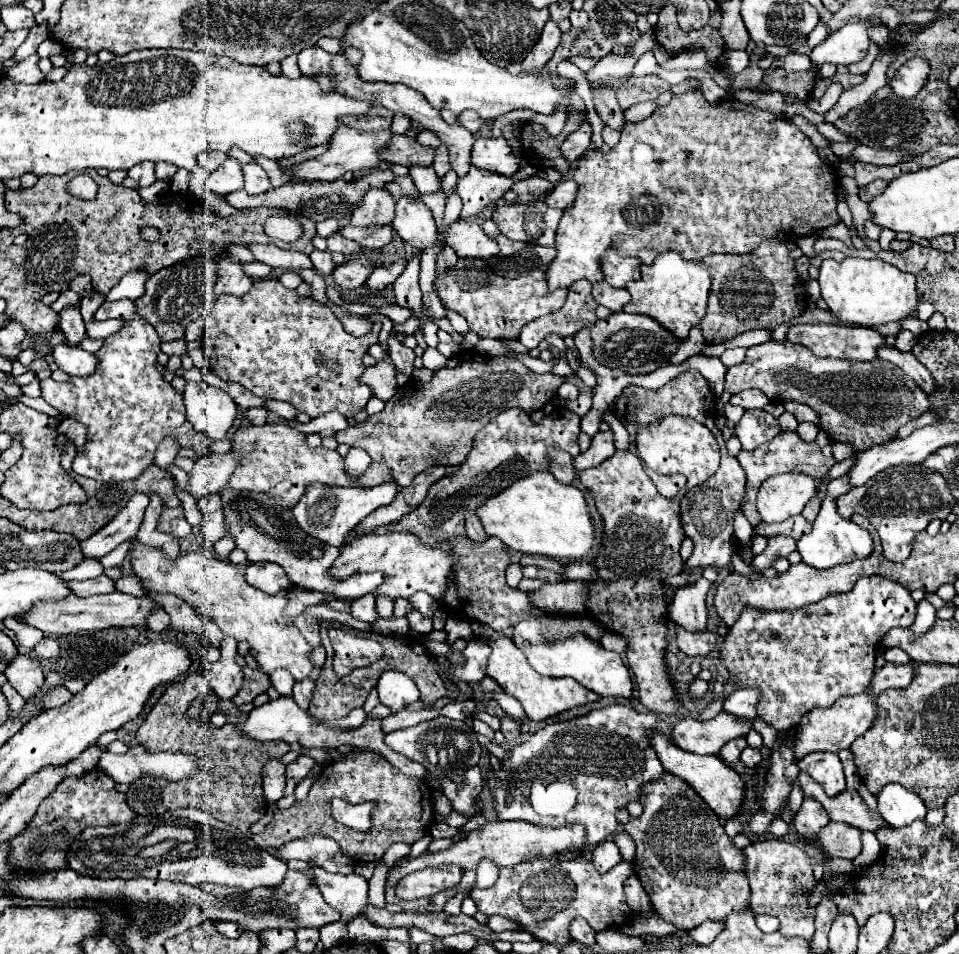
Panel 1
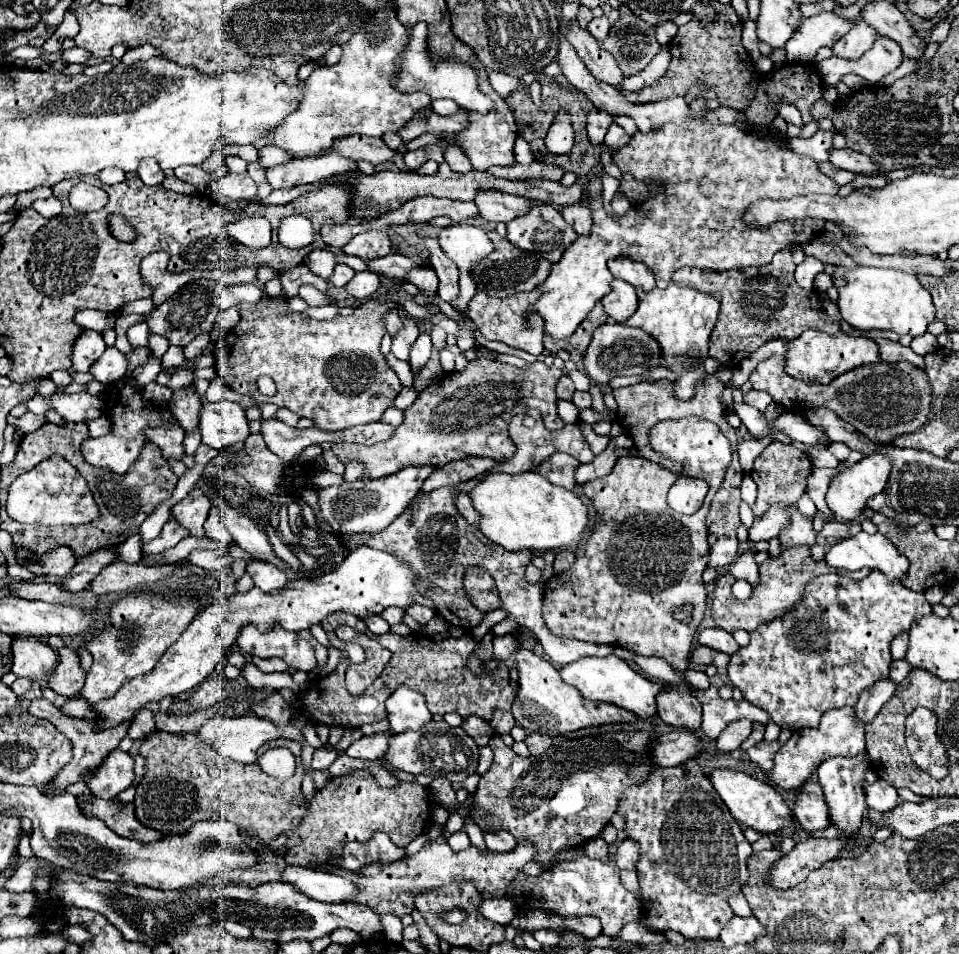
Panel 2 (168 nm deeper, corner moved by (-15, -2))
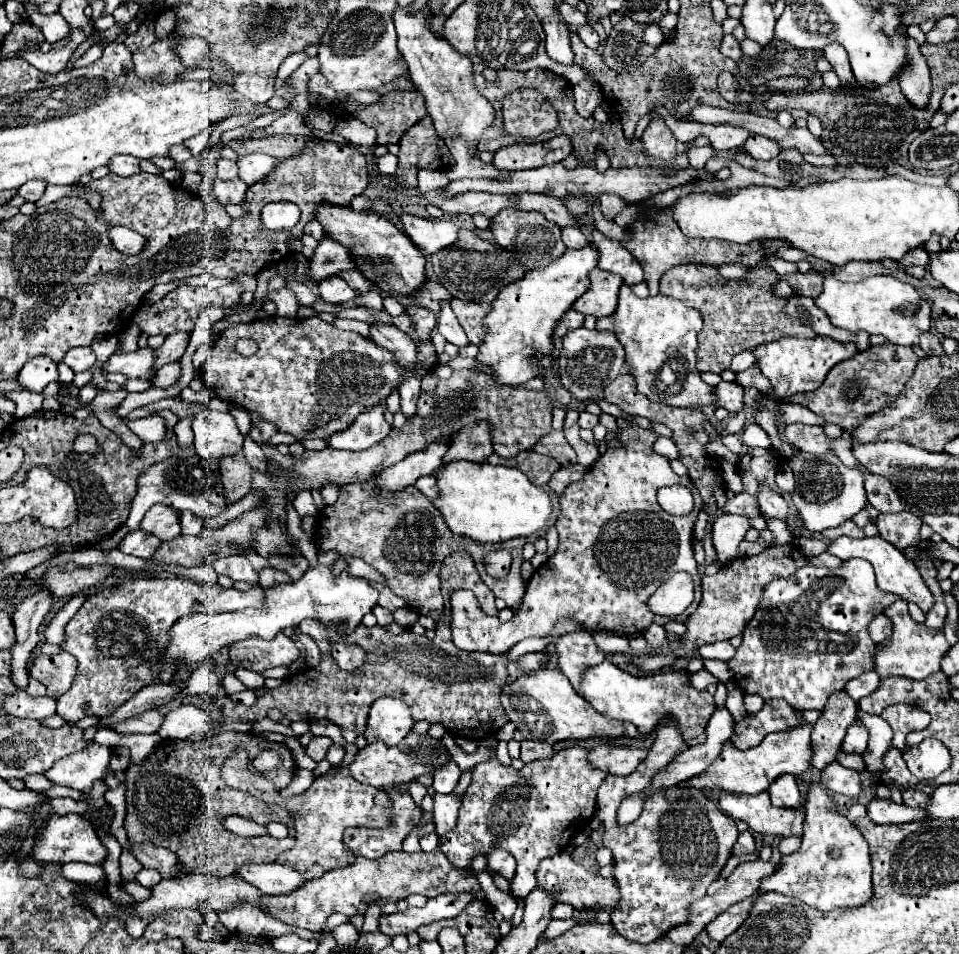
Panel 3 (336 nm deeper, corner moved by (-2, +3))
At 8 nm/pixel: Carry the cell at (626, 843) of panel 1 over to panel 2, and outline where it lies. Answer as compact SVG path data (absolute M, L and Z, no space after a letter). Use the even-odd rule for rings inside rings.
M625 838L617 848L617 862L615 864L619 868L635 870L637 860L639 860L639 844L635 844L635 840L631 840L631 838Z

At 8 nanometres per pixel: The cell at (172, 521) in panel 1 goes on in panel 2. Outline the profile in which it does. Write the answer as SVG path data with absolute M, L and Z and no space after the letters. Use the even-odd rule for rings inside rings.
M169 520L169 522L163 526L163 532L161 532L155 540L151 540L151 542L147 542L147 544L143 546L143 552L145 552L145 554L159 554L159 552L175 546L179 540L187 538L189 534L191 534L191 532L189 532L187 528L183 528L177 520Z

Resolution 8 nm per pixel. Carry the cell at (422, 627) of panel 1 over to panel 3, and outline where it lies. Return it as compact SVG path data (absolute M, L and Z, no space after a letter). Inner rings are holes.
M370 583L374 589L378 589L378 593L380 593L380 597L378 597L378 605L382 605L382 607L386 607L386 609L390 609L390 611L396 611L396 609L400 609L400 607L406 607L406 601L402 601L398 595L394 595L388 587L384 587L382 583Z

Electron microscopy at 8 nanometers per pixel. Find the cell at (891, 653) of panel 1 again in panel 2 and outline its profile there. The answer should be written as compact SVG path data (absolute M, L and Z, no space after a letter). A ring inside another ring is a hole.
M893 660L893 662L891 662L891 672L889 672L889 676L891 676L891 680L903 682L903 680L909 676L911 670L913 670L913 668L911 668L911 664L909 664L907 660Z

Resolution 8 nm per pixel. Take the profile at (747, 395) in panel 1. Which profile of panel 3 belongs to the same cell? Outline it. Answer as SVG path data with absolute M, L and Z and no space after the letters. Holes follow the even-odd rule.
M720 381L716 387L714 387L714 407L724 407L728 409L730 413L738 413L742 411L744 403L742 403L742 397L744 397L744 389L738 385L738 383L726 383L726 381Z

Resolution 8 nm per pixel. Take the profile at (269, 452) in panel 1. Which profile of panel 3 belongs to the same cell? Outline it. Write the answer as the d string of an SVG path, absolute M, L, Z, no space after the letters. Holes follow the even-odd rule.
M236 455L220 461L220 481L222 481L224 501L230 505L240 501L250 491L252 467L244 459L244 455Z

